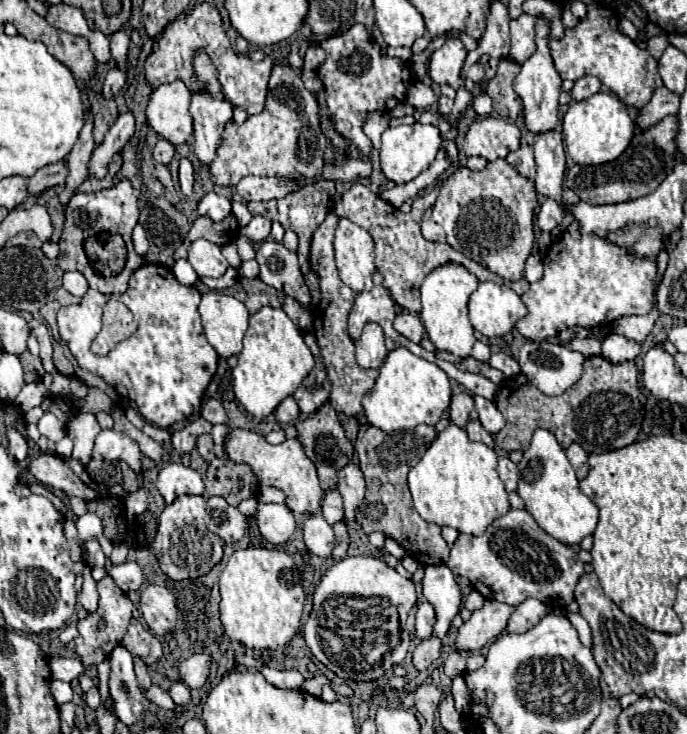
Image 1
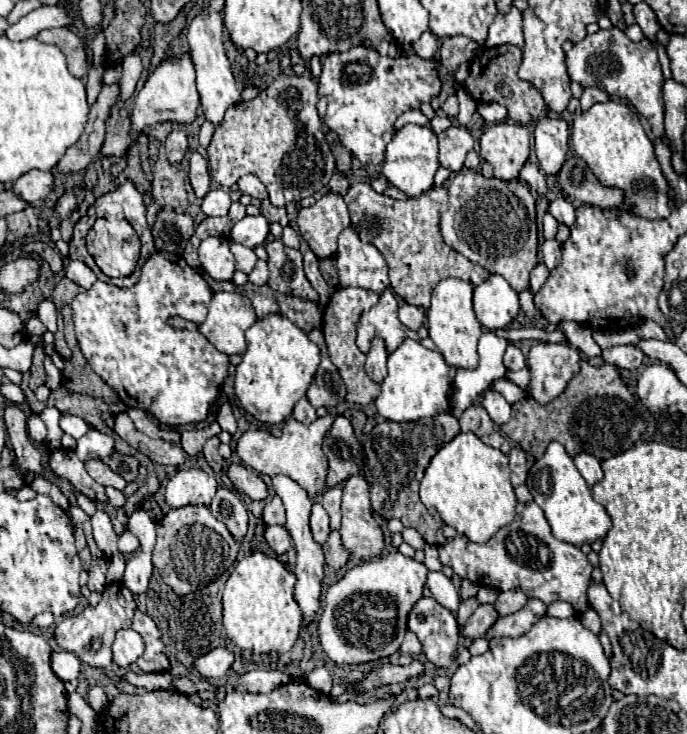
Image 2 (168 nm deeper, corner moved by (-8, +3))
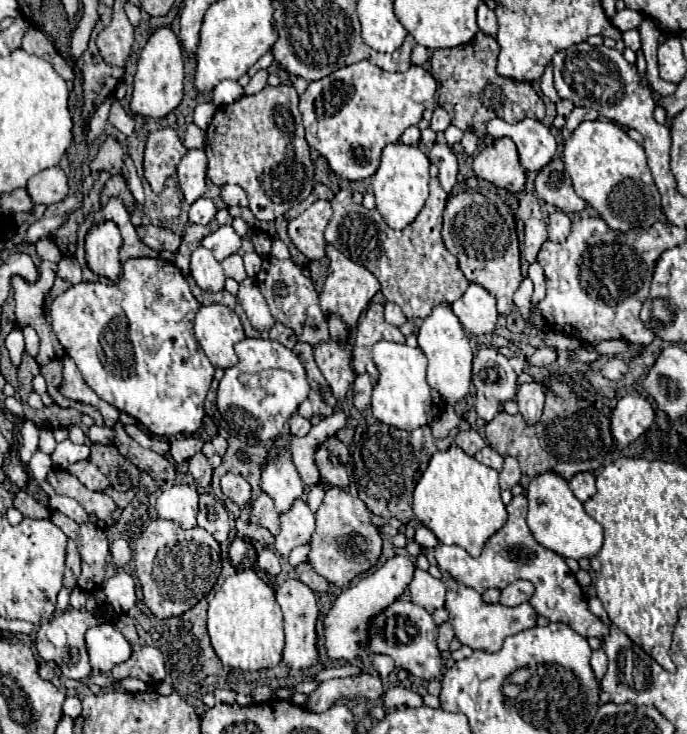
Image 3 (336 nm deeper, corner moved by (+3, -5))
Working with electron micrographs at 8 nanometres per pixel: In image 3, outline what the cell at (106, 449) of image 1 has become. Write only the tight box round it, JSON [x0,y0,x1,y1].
[51,439,89,469]

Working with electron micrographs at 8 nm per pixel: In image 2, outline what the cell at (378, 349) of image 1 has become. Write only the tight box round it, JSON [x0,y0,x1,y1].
[366,339,388,383]

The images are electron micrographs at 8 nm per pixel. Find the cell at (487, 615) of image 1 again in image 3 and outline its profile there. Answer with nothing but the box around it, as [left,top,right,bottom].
[499,581,533,607]

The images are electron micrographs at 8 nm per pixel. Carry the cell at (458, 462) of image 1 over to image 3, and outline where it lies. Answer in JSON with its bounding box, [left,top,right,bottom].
[413,445,507,557]

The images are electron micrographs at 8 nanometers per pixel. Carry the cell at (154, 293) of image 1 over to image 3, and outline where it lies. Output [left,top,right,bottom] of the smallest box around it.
[49,257,215,435]

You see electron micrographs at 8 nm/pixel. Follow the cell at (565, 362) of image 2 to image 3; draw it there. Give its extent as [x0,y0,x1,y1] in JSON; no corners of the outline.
[517,381,545,425]

